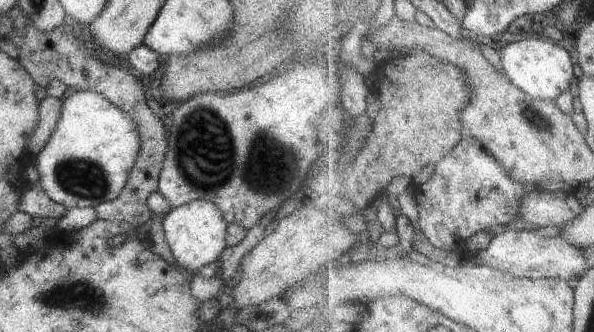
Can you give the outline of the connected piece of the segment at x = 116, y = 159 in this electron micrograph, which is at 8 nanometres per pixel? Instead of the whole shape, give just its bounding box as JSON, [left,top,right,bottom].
[34,90,139,210]

